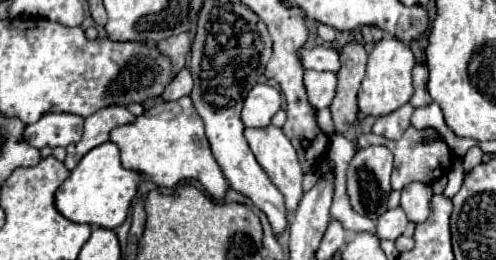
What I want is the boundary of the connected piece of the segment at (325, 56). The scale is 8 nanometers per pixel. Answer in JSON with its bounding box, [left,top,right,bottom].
[300,47,340,73]

